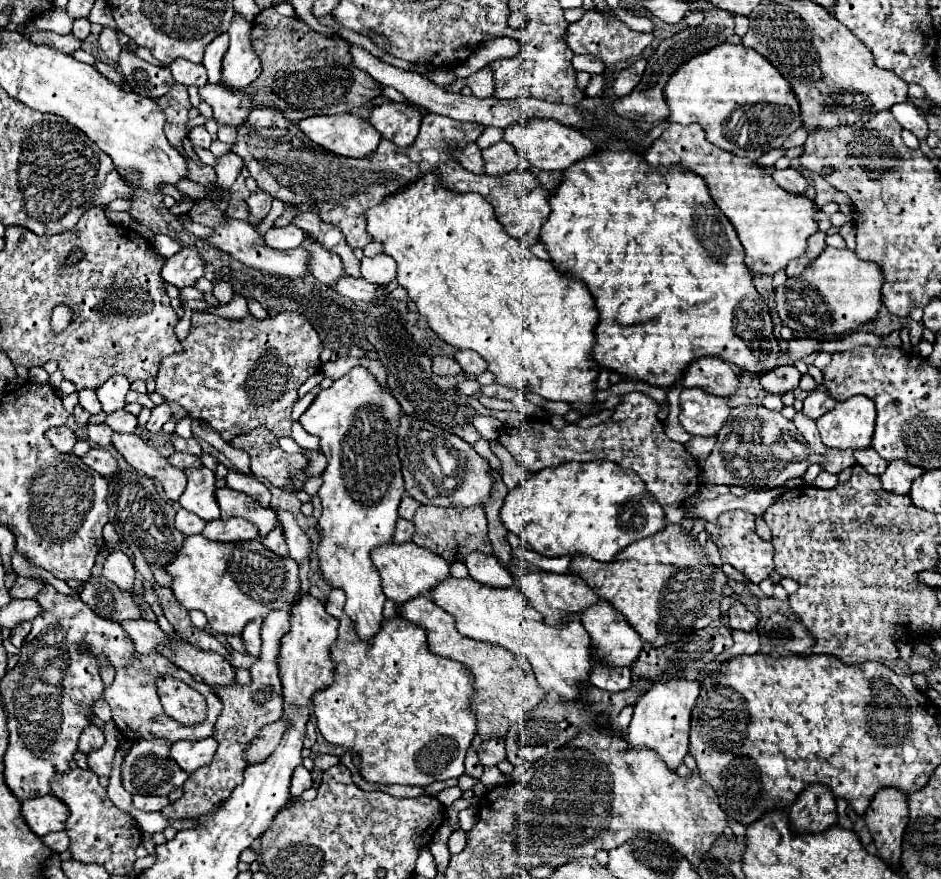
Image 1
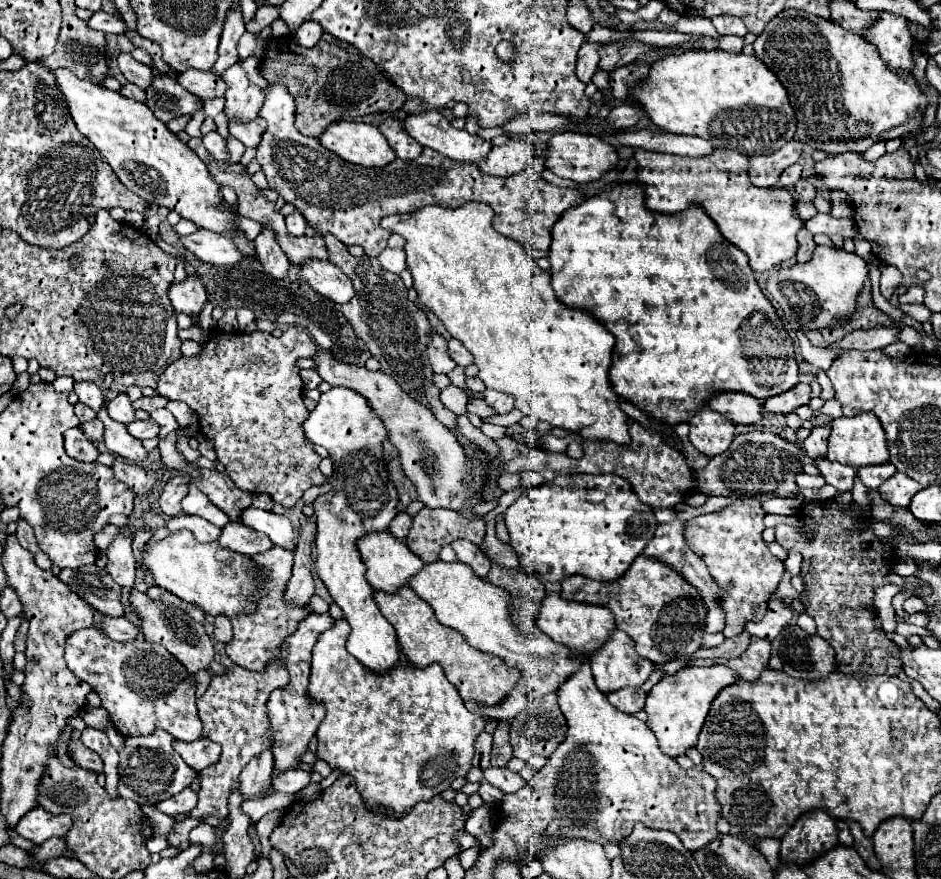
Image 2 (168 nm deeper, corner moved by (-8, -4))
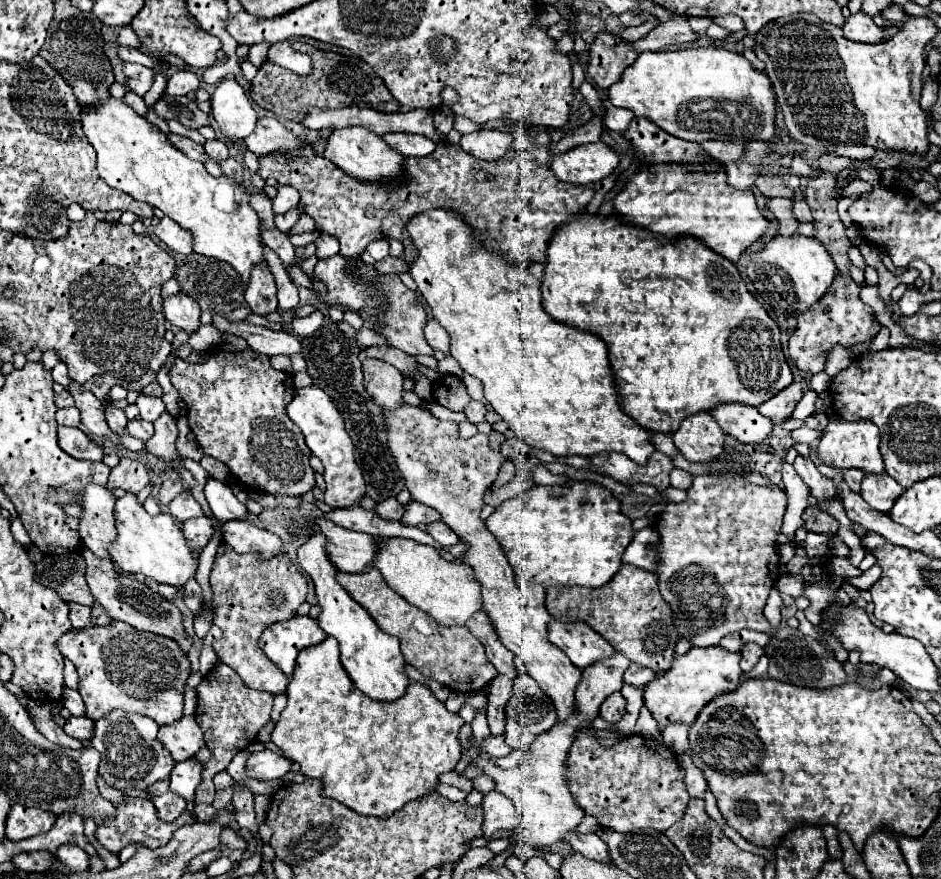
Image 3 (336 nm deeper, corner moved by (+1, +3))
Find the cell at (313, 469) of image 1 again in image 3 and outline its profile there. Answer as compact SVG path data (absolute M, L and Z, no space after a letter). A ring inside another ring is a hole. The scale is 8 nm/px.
M214 349L206 355L202 363L190 363L184 359L176 359L170 373L172 385L176 387L180 399L188 407L188 425L196 435L200 447L206 455L222 461L230 467L232 475L238 477L248 487L256 491L278 495L300 497L314 485L314 471L310 467L308 445L302 437L302 431L294 421L290 421L286 413L286 405L294 397L294 381L286 371L276 371L270 365L270 357L256 353L254 349L244 351L222 351Z

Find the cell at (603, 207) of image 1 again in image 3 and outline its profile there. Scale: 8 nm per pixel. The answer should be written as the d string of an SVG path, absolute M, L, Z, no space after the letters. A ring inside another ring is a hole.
M578 213L574 221L568 221L566 225L560 225L560 229L552 235L546 251L546 265L544 265L544 277L542 277L542 305L550 317L556 317L556 321L582 327L594 335L598 335L606 345L610 353L612 363L612 375L618 385L618 397L622 409L644 429L658 431L658 433L674 433L682 419L688 415L710 411L720 401L742 401L746 405L758 407L760 403L768 401L774 393L788 387L792 383L792 371L786 363L786 357L782 353L780 345L780 329L776 321L766 313L766 309L752 297L752 293L746 289L746 283L742 281L736 265L722 257L720 253L706 247L696 237L678 237L668 239L664 235L654 235L648 229L642 229L638 225L630 225L622 221L618 215L590 215L590 213Z

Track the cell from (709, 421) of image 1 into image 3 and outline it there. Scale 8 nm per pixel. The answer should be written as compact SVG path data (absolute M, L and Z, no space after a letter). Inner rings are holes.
M700 411L686 417L680 429L672 433L672 439L688 461L708 463L722 453L724 431L710 413Z

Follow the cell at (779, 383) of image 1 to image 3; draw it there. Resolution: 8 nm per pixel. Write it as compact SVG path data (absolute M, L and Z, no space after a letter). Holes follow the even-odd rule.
M792 383L786 389L778 391L772 399L764 401L758 407L758 411L764 417L768 417L770 421L780 423L780 421L784 421L784 419L788 419L792 415L792 411L794 411L796 403L800 401L800 397L802 397L802 385L800 383Z

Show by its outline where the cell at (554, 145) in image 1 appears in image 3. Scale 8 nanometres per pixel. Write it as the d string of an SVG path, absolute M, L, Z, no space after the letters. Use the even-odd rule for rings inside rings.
M596 141L552 155L550 169L560 181L568 181L574 185L590 185L608 177L616 165L618 155L606 143Z

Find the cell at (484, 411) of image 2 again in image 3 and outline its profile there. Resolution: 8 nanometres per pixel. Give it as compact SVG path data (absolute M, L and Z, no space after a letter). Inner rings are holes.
M442 375L438 381L434 381L434 397L440 405L448 407L450 411L462 411L472 399L462 379L448 375Z

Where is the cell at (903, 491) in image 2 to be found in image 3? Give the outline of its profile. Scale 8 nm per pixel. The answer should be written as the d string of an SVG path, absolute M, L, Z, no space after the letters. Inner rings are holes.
M870 473L862 481L862 499L876 511L888 513L898 495L904 493L904 487L890 477L888 473Z

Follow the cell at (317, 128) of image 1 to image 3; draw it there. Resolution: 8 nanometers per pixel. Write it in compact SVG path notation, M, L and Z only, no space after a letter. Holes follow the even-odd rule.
M362 127L334 129L328 135L324 157L330 159L334 165L338 165L340 169L344 169L346 173L350 173L356 179L378 181L378 183L398 181L402 175L402 161L404 161L404 157L396 149L386 145L382 137L378 137L376 133L370 133L368 129L362 129Z

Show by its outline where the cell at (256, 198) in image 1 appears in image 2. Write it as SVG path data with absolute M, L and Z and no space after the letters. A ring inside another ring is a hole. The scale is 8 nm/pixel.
M265 228L255 238L255 250L257 250L257 258L263 266L263 272L267 272L271 278L277 278L277 280L287 278L287 270L289 270L291 262L287 260L285 252L275 242L275 234L269 228Z

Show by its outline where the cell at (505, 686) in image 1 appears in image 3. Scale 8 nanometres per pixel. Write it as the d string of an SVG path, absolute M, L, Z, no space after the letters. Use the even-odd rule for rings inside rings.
M376 567L366 569L366 573L338 573L338 581L352 595L352 599L372 615L384 633L400 639L406 663L414 665L428 679L440 681L452 691L478 693L496 677L496 667L484 655L484 645L466 627L438 625L428 613L394 593Z

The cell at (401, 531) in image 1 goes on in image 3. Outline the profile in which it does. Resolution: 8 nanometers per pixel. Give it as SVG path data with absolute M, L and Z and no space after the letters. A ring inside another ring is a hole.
M384 499L382 503L376 505L376 513L386 521L400 521L404 507L396 499Z

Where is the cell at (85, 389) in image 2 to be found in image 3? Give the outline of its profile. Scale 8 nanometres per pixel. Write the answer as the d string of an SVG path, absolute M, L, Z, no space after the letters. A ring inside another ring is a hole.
M58 363L58 365L52 369L52 379L54 379L56 383L64 385L64 387L72 385L72 379L70 379L70 375L68 375L68 369L66 369L66 365L64 365L64 363Z

